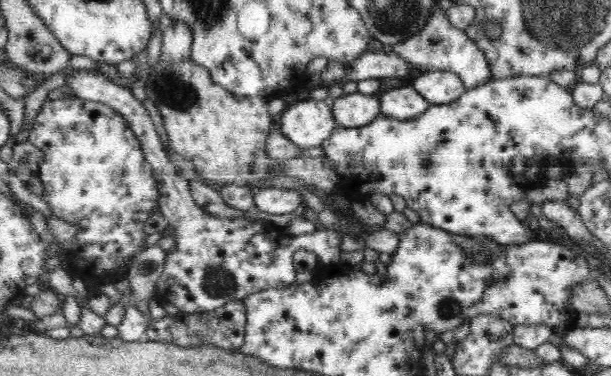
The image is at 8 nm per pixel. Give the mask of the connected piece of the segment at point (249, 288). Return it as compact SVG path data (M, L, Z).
M68 66L67 70L70 71L70 74L67 74L68 87L74 91L74 96L82 100L101 102L122 114L134 135L140 140L141 148L146 155L146 162L151 164L153 179L159 192L158 210L168 220L168 236L172 236L176 240L176 250L166 254L164 272L156 283L156 296L160 296L160 300L166 300L166 303L170 302L172 306L176 306L183 312L201 313L202 311L214 310L232 301L242 301L250 294L268 287L287 287L295 281L297 272L293 266L293 254L298 249L308 249L316 253L320 263L324 265L336 266L340 262L340 252L342 251L339 247L341 244L340 231L319 226L313 233L284 238L282 234L274 236L274 232L280 232L280 230L278 228L268 230L268 223L266 222L254 222L247 218L212 216L212 213L206 212L201 206L196 206L197 202L192 198L189 180L178 174L176 166L170 161L168 152L160 140L147 108L132 95L131 90L119 86L98 70L74 70L71 66Z

